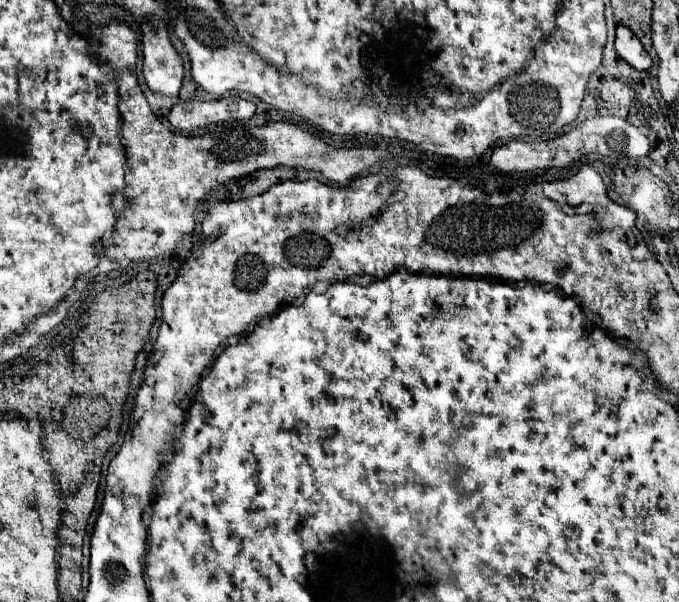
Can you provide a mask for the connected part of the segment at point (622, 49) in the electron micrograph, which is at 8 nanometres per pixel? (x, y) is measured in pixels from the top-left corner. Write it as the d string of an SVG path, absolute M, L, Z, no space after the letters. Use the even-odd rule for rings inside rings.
M617 25L615 49L631 67L635 67L639 71L647 71L651 67L651 57L647 55L647 51L639 43L639 39L633 35L633 31L629 31L623 25Z

